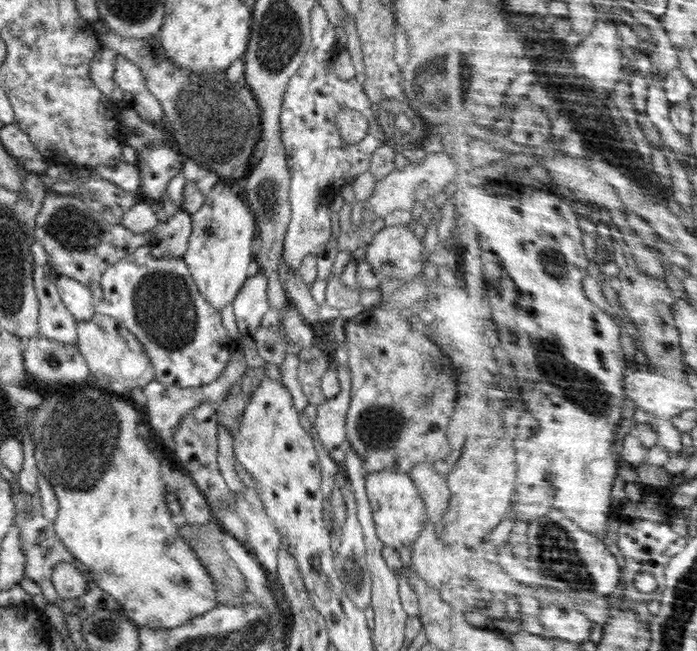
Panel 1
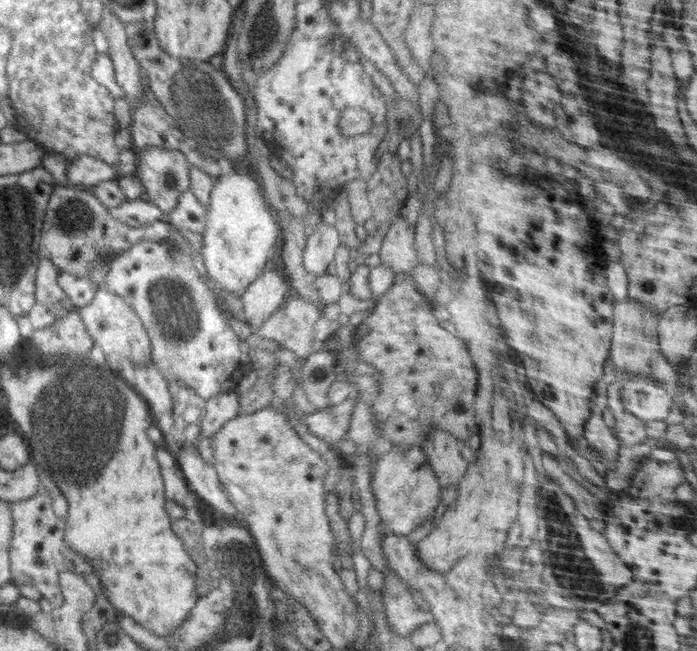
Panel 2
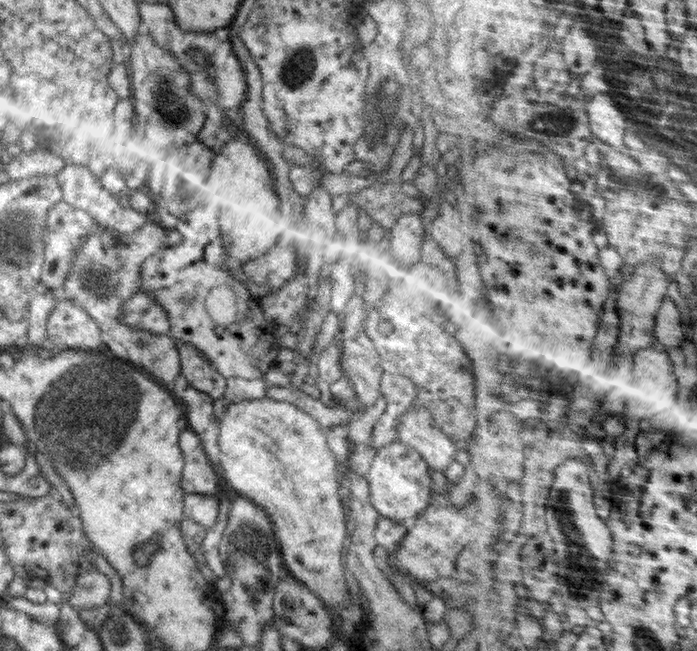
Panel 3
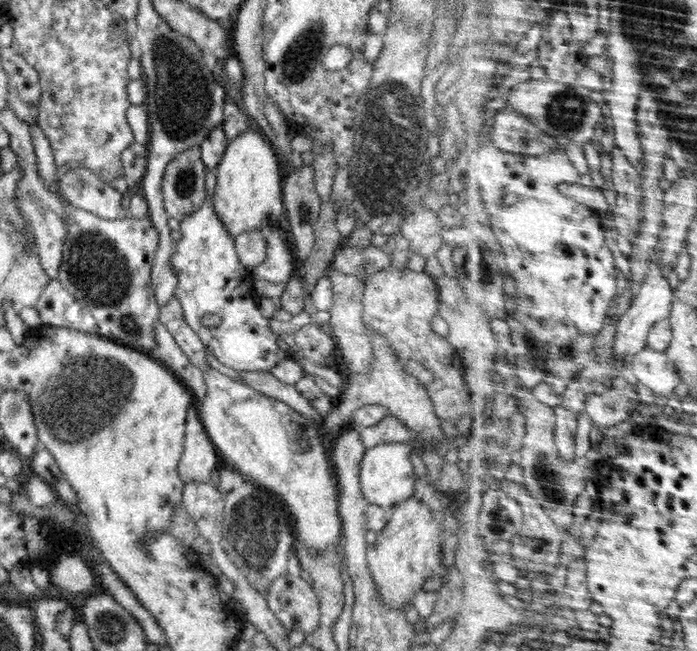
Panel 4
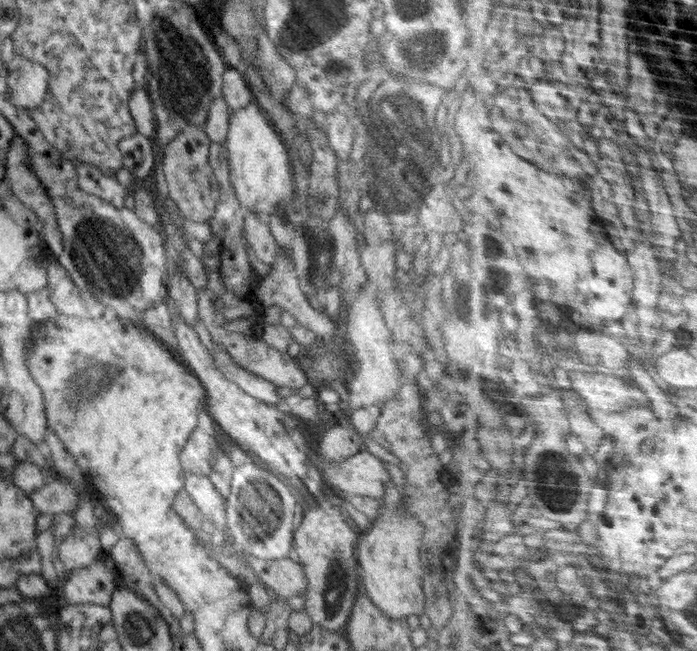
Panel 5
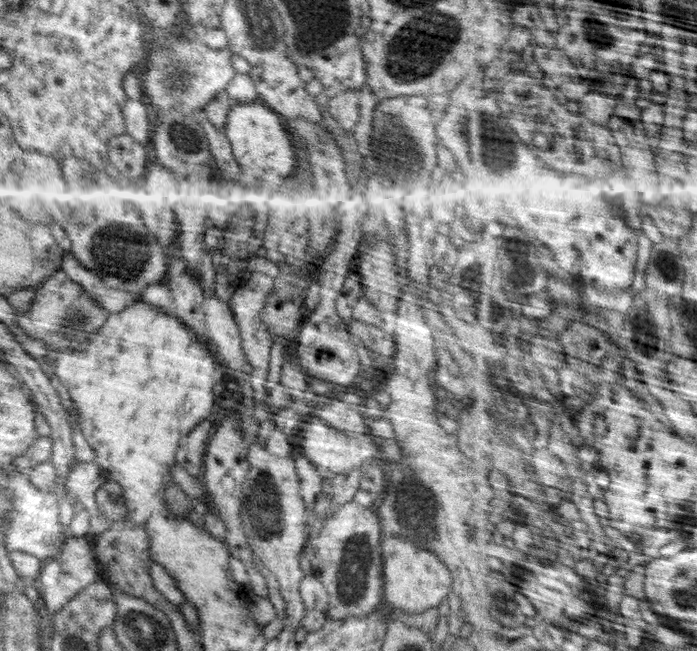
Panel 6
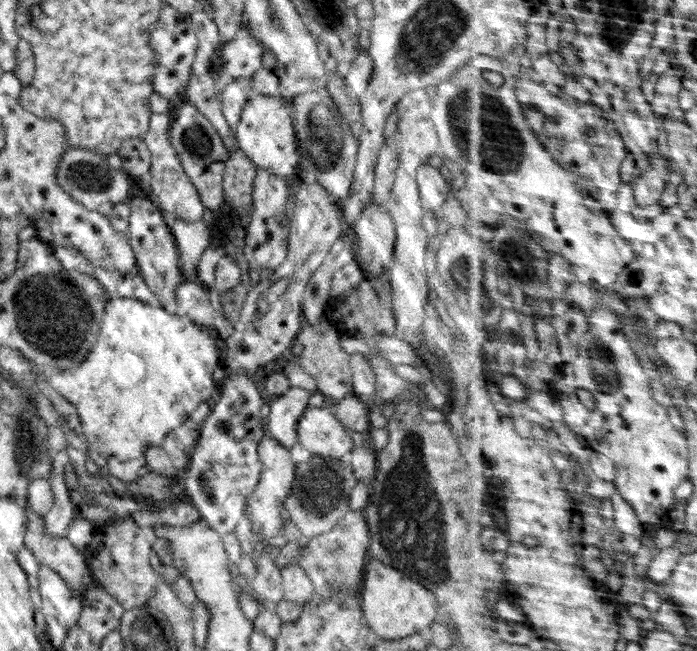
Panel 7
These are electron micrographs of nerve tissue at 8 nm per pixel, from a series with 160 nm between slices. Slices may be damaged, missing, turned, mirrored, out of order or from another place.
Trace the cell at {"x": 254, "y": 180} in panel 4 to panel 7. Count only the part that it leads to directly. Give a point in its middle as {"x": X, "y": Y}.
{"x": 267, "y": 134}

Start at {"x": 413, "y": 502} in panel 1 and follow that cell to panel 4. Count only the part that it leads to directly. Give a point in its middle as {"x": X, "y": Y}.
{"x": 386, "y": 477}

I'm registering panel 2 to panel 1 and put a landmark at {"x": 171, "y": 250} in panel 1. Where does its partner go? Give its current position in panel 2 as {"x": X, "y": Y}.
{"x": 175, "y": 255}

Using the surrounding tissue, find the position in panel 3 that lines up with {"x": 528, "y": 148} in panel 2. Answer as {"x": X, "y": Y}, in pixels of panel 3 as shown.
{"x": 525, "y": 152}

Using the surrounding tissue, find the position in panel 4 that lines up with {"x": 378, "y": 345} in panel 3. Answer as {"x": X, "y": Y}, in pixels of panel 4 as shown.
{"x": 371, "y": 340}

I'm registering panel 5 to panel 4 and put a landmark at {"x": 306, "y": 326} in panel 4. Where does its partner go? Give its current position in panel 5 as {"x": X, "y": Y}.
{"x": 310, "y": 335}

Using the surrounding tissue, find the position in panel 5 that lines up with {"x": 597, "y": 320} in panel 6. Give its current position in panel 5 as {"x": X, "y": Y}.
{"x": 593, "y": 322}

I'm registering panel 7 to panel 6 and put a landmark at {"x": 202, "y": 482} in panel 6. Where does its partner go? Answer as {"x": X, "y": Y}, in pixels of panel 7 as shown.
{"x": 194, "y": 479}

